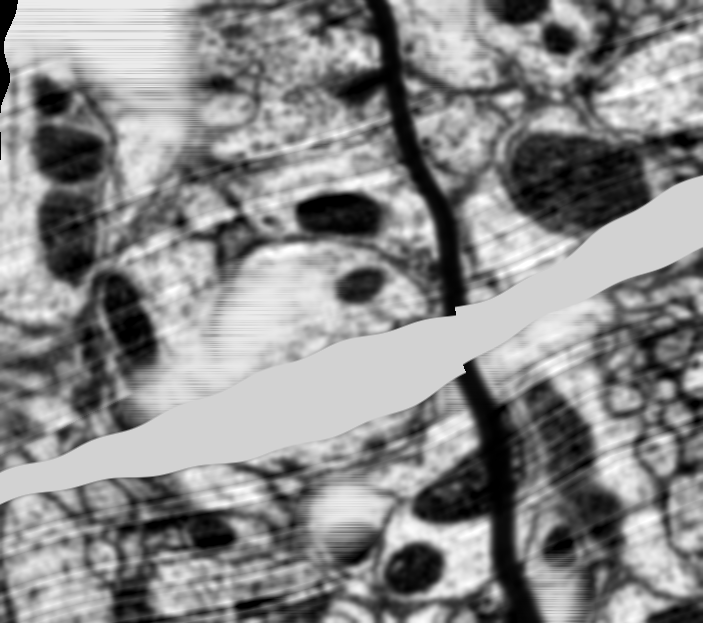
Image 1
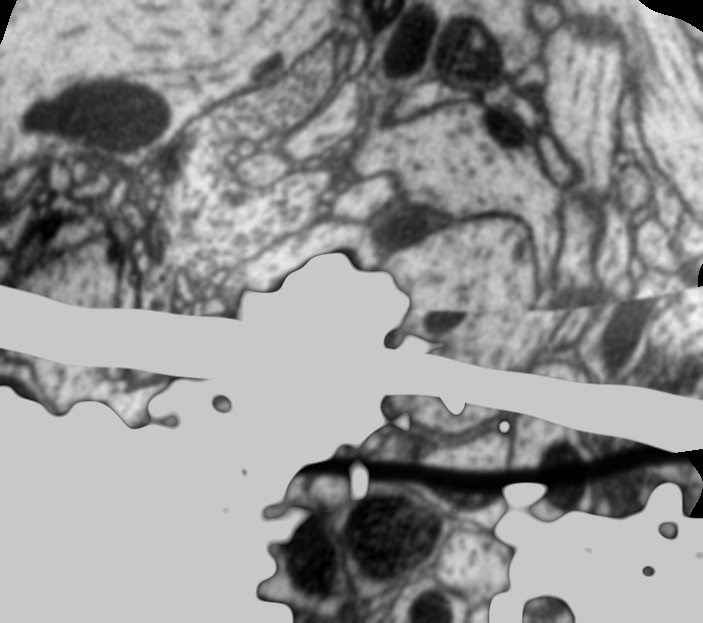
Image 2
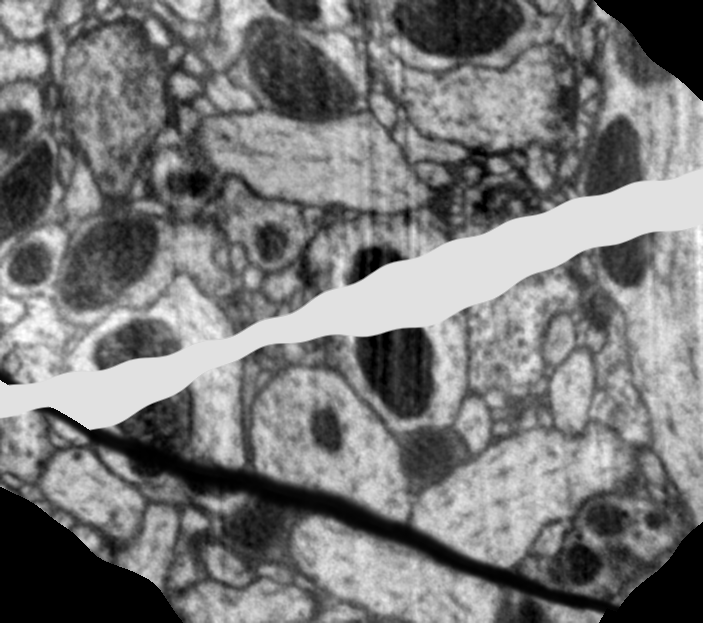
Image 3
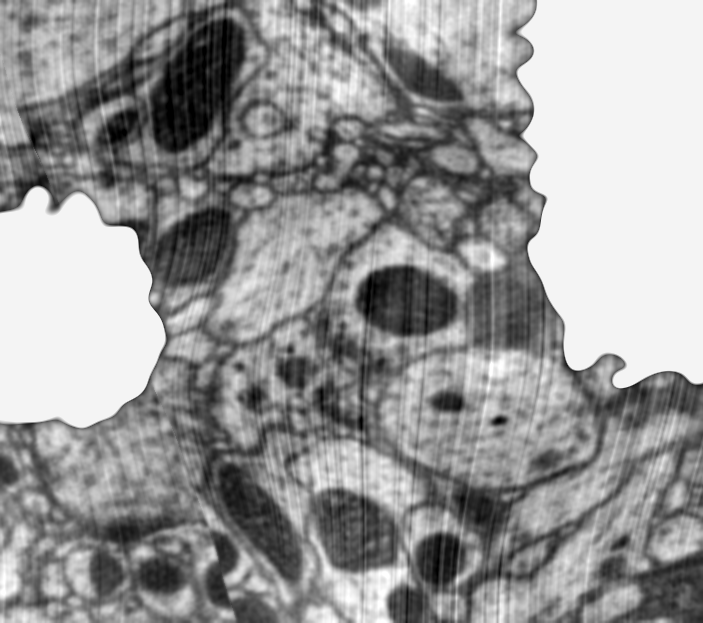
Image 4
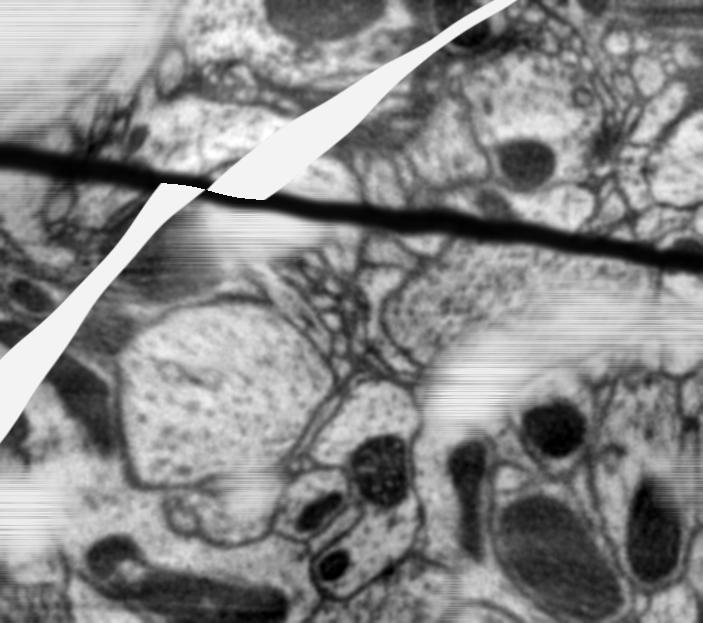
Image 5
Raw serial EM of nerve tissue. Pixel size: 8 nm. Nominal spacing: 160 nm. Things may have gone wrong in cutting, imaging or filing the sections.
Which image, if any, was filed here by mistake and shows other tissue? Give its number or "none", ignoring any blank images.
none

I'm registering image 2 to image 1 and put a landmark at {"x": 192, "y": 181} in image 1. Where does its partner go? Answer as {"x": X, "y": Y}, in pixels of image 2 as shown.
{"x": 379, "y": 161}

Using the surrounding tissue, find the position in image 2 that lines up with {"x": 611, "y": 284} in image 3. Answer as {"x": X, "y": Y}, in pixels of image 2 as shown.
{"x": 175, "y": 123}

